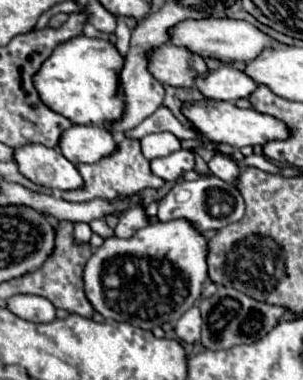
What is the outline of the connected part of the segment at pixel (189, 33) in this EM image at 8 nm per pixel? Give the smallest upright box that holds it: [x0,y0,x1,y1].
[173,18,275,62]

